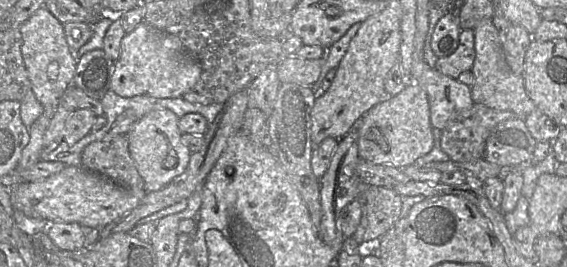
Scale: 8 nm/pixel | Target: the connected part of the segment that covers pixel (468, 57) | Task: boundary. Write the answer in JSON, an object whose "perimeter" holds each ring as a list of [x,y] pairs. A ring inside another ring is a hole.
{"perimeter":[[[461,29],[456,51],[446,57],[438,58],[436,69],[454,79],[464,71],[470,71],[475,61],[475,37],[473,29]]]}

